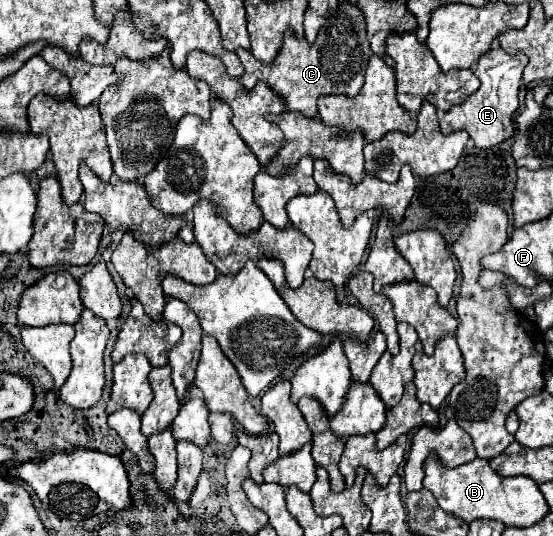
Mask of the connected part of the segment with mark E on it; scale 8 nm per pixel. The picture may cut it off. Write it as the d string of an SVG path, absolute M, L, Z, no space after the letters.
M501 48L489 50L483 58L479 58L473 74L479 78L481 86L475 94L467 96L463 104L451 108L443 120L441 126L447 128L443 133L449 134L455 130L465 130L473 140L475 146L481 150L487 150L495 144L501 144L503 140L513 136L513 114L519 108L519 86L521 86L521 74L527 66L527 56L523 52L519 54L507 54Z

